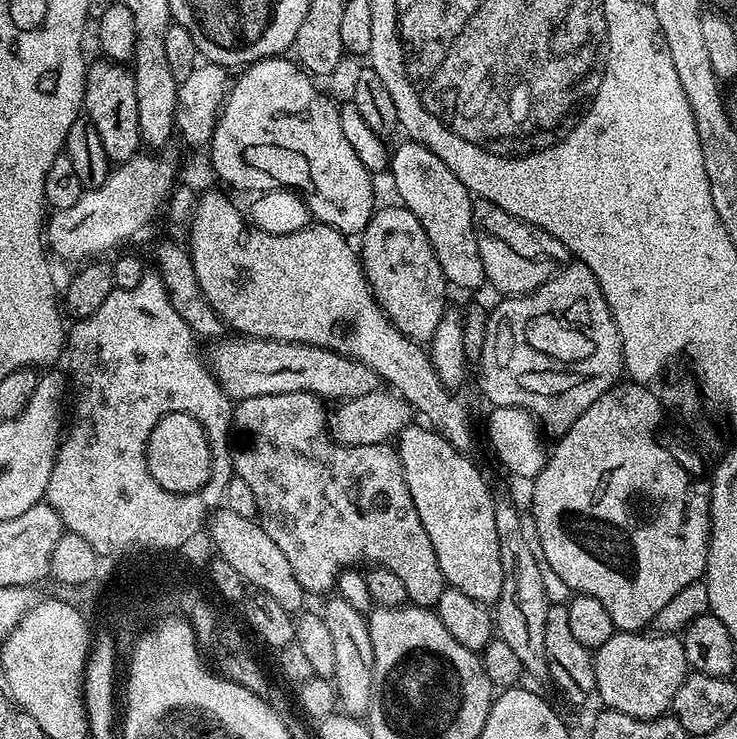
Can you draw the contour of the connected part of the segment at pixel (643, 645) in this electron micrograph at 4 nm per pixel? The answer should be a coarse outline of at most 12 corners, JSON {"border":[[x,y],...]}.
{"border":[[617,631],[594,652],[605,709],[665,715],[689,674],[676,634]]}

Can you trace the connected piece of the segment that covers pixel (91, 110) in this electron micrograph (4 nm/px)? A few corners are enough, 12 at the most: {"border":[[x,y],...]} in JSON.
{"border":[[131,67],[84,78],[83,111],[113,165],[141,151]]}

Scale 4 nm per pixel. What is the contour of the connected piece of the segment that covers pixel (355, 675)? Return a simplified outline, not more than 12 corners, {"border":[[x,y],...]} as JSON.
{"border":[[339,594],[322,615],[334,645],[339,707],[360,718],[372,701],[368,616]]}

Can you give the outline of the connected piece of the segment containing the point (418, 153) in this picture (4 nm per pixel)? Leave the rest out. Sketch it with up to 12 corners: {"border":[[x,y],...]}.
{"border":[[421,144],[392,184],[453,289],[485,287],[472,193]]}

